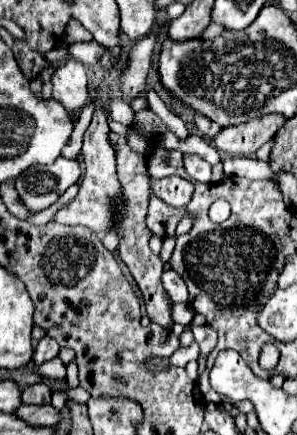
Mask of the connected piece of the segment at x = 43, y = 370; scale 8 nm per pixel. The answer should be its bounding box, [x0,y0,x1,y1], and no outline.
[33,358,64,378]

